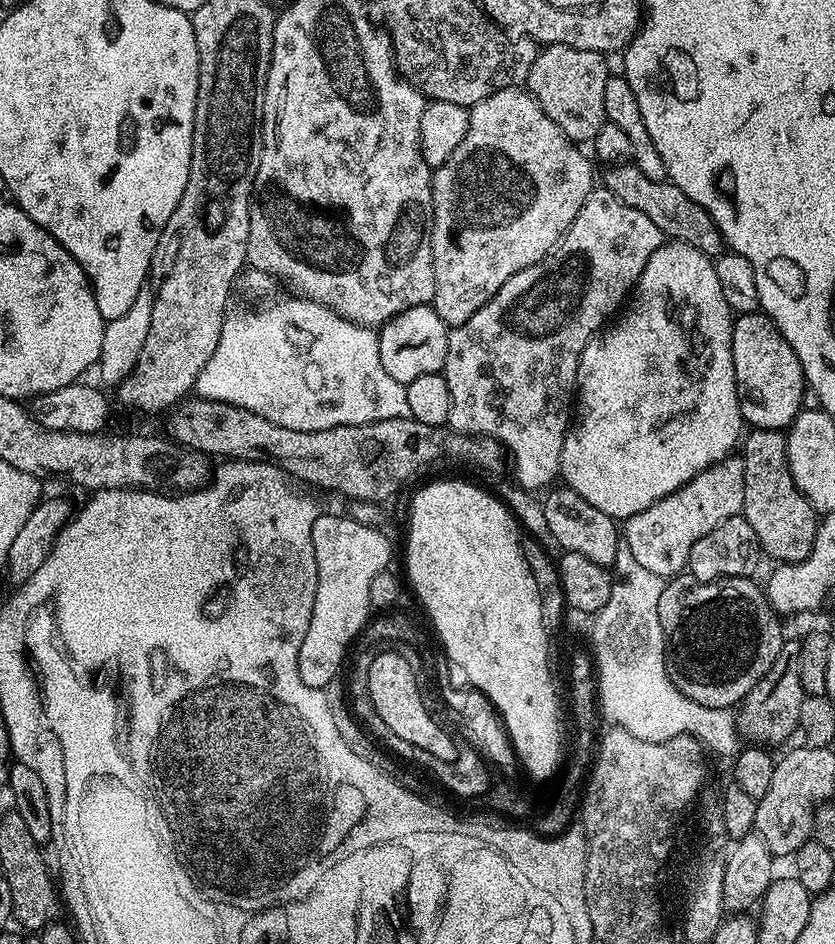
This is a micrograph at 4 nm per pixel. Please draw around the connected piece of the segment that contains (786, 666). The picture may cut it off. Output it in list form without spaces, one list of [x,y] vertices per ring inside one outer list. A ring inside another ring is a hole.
[[[785,639],[782,650],[774,665],[767,671],[754,689],[741,701],[737,711],[737,731],[758,744],[780,744],[800,725],[800,708],[805,698],[798,675],[798,654],[801,653],[801,639]]]

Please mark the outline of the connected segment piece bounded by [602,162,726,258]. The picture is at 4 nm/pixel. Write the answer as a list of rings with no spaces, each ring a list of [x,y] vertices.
[[[621,162],[603,169],[604,180],[602,187],[610,190],[618,202],[626,202],[626,206],[634,206],[664,232],[668,240],[681,240],[710,257],[717,257],[725,251],[726,245],[714,218],[698,202],[694,202],[678,186],[668,180],[651,180],[638,170],[638,166],[631,162]]]

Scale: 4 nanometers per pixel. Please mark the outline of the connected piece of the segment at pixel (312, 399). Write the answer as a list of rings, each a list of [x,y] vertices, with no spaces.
[[[303,298],[295,299],[270,305],[265,310],[260,324],[254,325],[249,332],[244,331],[251,326],[251,318],[244,312],[229,311],[225,315],[223,326],[220,328],[218,346],[210,360],[206,362],[202,374],[198,374],[194,389],[195,395],[202,400],[226,402],[250,410],[254,414],[262,414],[262,418],[270,418],[270,422],[274,422],[278,426],[286,426],[290,430],[306,430],[307,432],[330,430],[334,426],[342,426],[343,424],[365,424],[366,422],[378,422],[386,418],[410,417],[410,405],[406,403],[405,385],[399,384],[394,378],[390,378],[390,374],[386,374],[386,369],[382,366],[382,358],[378,354],[379,335],[373,329],[365,328],[363,324],[355,324],[352,320],[347,320],[333,308],[327,308],[324,304],[315,304],[314,301]]]

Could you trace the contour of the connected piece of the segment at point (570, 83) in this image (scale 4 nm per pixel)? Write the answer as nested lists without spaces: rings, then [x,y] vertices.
[[[550,44],[541,47],[534,58],[534,66],[530,66],[530,74],[526,81],[526,87],[532,96],[546,110],[546,118],[552,119],[556,125],[563,130],[574,142],[590,142],[602,130],[606,123],[604,111],[606,105],[604,101],[604,91],[606,82],[610,75],[610,69],[606,61],[605,53],[594,50],[574,50],[574,46],[558,46]]]

